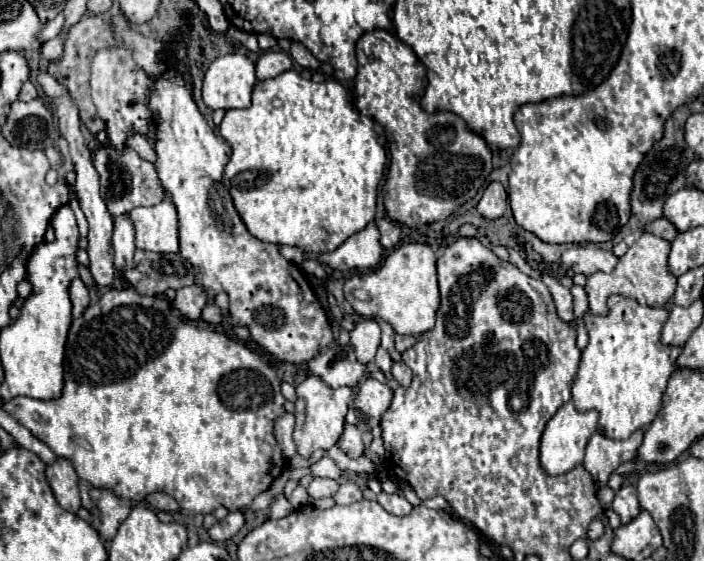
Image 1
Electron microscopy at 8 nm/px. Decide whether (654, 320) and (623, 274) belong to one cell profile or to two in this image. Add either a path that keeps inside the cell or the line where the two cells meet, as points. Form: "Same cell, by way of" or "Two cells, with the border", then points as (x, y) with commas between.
Two cells, with the border (589, 311), (596, 316), (607, 316), (609, 312), (607, 301), (613, 295), (631, 298), (640, 304), (651, 306), (652, 308), (668, 308)

